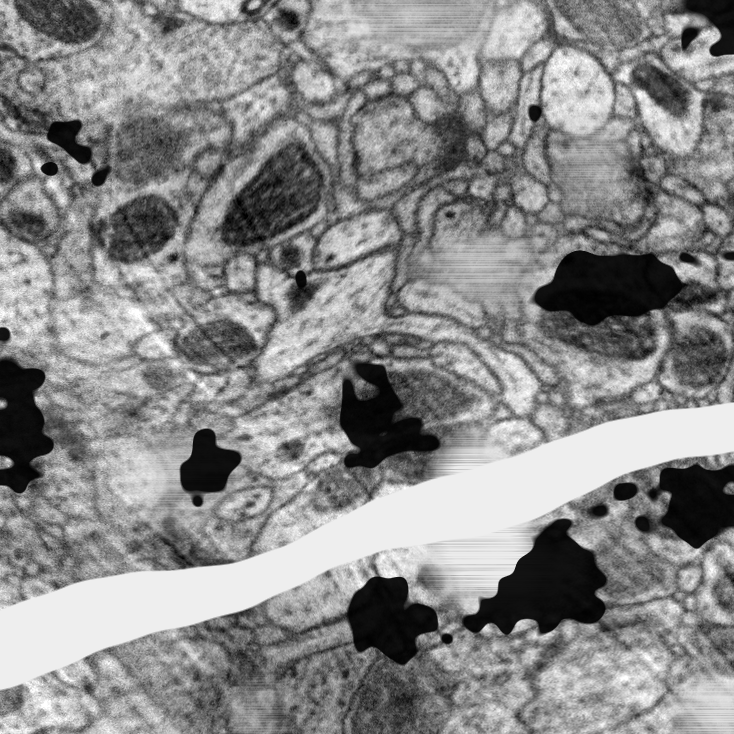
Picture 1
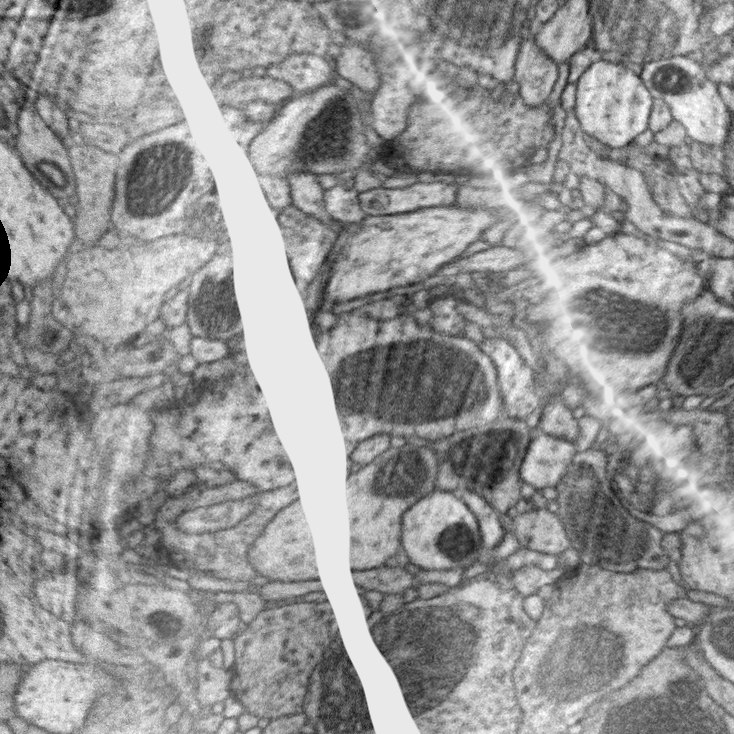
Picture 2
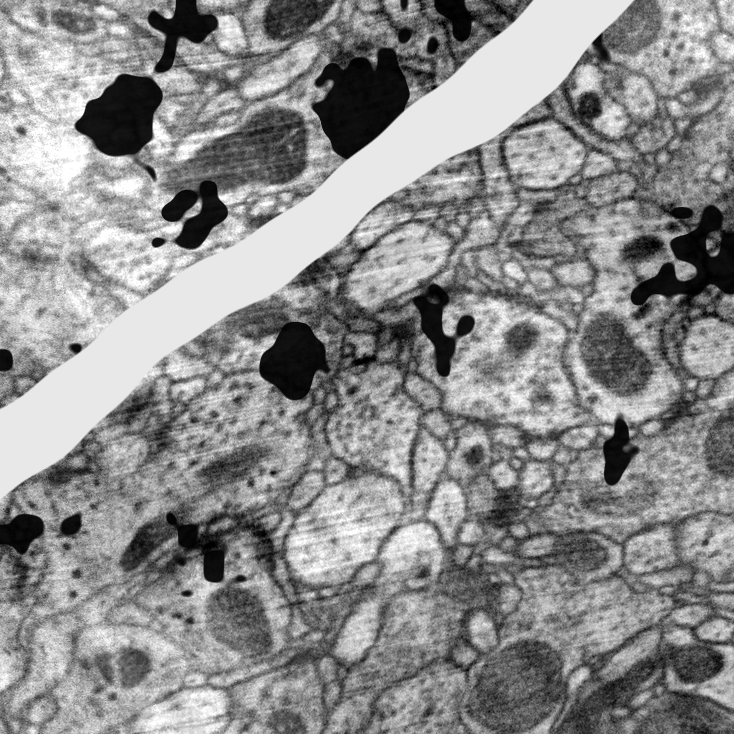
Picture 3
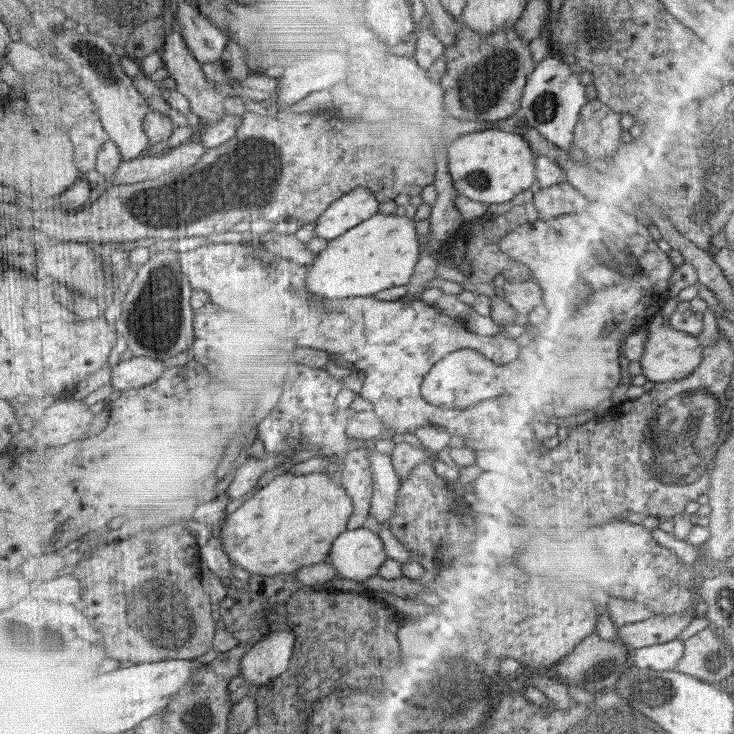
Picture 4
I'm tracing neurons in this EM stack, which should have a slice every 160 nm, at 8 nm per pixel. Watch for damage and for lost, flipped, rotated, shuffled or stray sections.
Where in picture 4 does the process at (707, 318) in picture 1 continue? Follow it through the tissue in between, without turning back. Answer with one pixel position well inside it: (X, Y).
(602, 267)

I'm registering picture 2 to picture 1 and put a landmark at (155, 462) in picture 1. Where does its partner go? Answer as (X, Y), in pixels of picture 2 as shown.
(146, 458)

